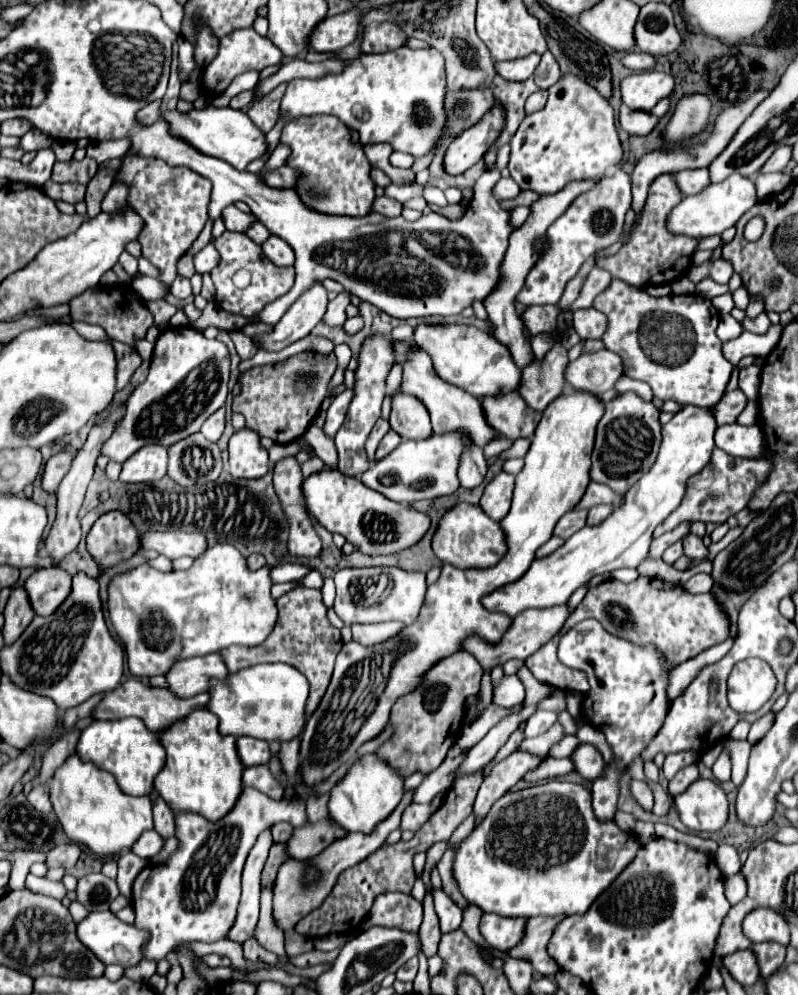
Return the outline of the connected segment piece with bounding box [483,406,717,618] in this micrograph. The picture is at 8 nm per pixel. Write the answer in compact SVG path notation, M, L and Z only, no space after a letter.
M683 406L665 426L663 442L657 454L657 460L629 492L625 492L619 508L611 512L601 524L585 526L575 532L559 550L551 556L533 560L531 568L517 580L503 588L497 588L483 598L485 608L493 612L503 612L515 618L527 608L551 608L567 604L573 590L589 582L597 574L613 572L617 568L637 568L647 556L653 540L653 530L663 522L683 500L685 484L691 476L701 472L709 464L711 450L715 448L715 418L709 414L709 408Z

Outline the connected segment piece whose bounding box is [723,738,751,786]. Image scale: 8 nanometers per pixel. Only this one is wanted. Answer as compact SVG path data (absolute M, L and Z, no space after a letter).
M729 738L729 740L725 740L723 748L727 748L731 752L731 762L733 762L731 780L733 780L735 786L741 786L743 784L743 778L745 778L745 772L747 772L747 760L749 760L751 744Z

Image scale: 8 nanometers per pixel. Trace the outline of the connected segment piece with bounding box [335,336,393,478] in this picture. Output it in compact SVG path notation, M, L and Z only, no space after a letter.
M383 336L367 338L363 348L361 348L361 358L359 358L359 366L357 366L355 398L349 404L347 418L345 418L343 426L339 428L339 432L335 436L335 444L337 444L337 450L339 450L337 470L343 472L345 476L357 478L365 470L371 468L369 458L365 456L365 440L367 440L373 424L381 416L381 402L383 402L383 396L385 396L385 378L387 378L387 372L389 372L391 366L393 366L393 342L389 338L383 338Z

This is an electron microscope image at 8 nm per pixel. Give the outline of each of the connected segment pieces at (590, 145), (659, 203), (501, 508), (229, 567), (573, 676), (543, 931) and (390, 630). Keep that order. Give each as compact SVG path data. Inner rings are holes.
M561 76L561 80L549 88L549 100L543 110L527 114L521 122L517 134L511 140L511 178L521 186L521 190L533 190L537 194L553 194L565 188L565 184L575 180L601 180L607 168L617 166L623 160L621 140L615 128L615 112L611 104L585 80L577 76Z
M673 174L659 176L649 188L649 198L647 198L645 210L643 210L629 242L617 254L599 260L597 266L607 270L613 278L621 278L623 282L637 286L637 288L645 288L649 284L671 284L671 282L683 278L687 274L687 270L691 268L693 254L697 250L699 240L689 238L689 236L669 234L665 218L679 204L679 200L683 200L683 194L677 188Z
M501 472L485 486L485 492L481 498L481 508L491 520L501 522L505 518L505 514L509 512L513 484L515 484L515 476Z
M217 544L207 548L207 552L199 556L185 572L159 572L149 564L143 564L127 574L115 576L109 584L109 616L115 632L125 644L131 674L151 678L169 672L171 664L181 658L205 656L233 644L263 644L277 622L277 606L271 596L273 580L269 574L271 566L265 564L261 570L251 572L237 548L231 544Z
M563 632L556 634L555 638L551 638L543 648L539 648L533 656L529 656L525 660L525 666L531 670L531 674L539 682L545 682L545 684L549 684L557 690L563 690L563 692L585 694L590 689L586 674L573 668L567 668L557 660L557 649L561 634Z
M535 916L529 918L527 922L527 930L525 936L521 940L521 944L517 948L513 948L509 952L509 956L513 958L529 958L533 968L543 974L543 976L551 976L559 972L557 962L547 954L547 944L549 938L553 934L553 930L557 928L557 924L563 920L565 916L557 916L557 918L545 918L545 916Z
M383 622L383 624L353 624L353 640L365 646L385 642L403 628L401 622Z

